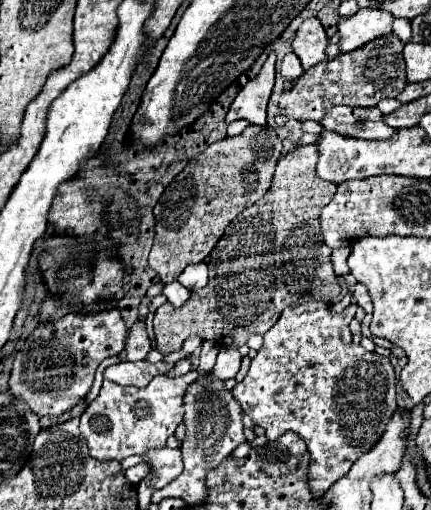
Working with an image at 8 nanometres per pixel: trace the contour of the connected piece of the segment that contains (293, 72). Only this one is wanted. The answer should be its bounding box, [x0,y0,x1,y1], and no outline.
[280,52,304,80]

